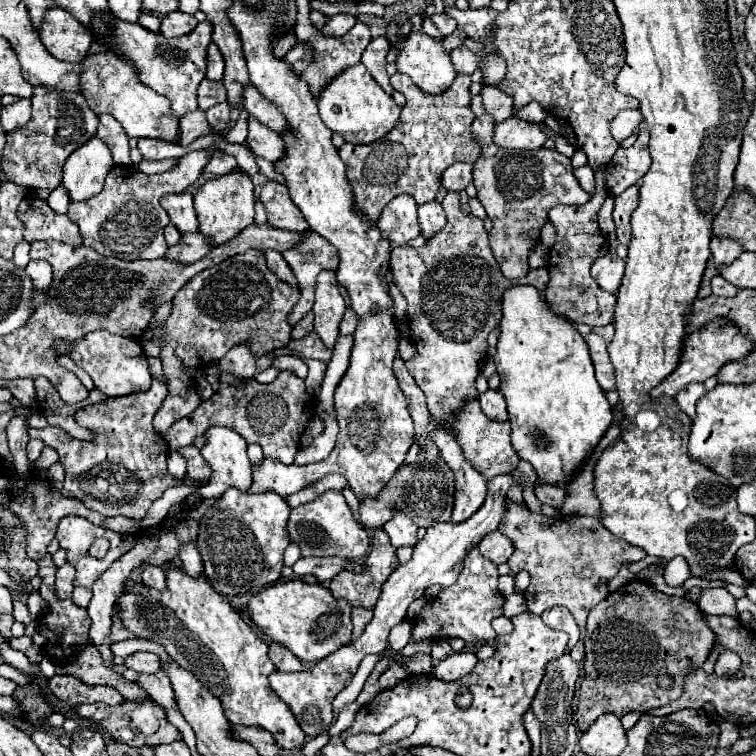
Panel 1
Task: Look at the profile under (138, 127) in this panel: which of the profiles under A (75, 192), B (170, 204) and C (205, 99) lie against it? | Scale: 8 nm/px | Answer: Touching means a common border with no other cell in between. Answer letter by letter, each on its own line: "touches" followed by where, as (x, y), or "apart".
A: apart
B: apart
C: apart

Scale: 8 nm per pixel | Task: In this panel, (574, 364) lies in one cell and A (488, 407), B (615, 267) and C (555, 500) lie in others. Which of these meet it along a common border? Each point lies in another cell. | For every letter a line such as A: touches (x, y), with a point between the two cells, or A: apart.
A: touches (505, 402)
B: apart
C: touches (553, 484)

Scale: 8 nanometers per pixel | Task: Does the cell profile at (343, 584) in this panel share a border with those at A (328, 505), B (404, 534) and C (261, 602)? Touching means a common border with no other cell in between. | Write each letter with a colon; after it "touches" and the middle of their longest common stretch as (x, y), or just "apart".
A: touches (369, 549)
B: touches (388, 538)
C: touches (338, 599)

